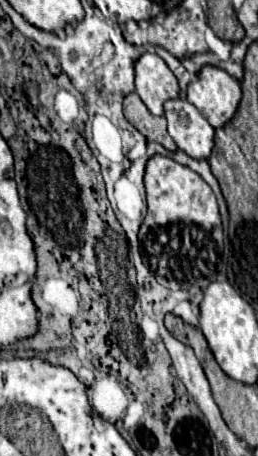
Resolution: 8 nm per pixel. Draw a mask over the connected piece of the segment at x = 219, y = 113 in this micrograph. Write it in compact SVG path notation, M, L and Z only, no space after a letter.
M203 66L187 86L187 100L213 128L221 128L235 114L239 98L239 80L217 66Z

